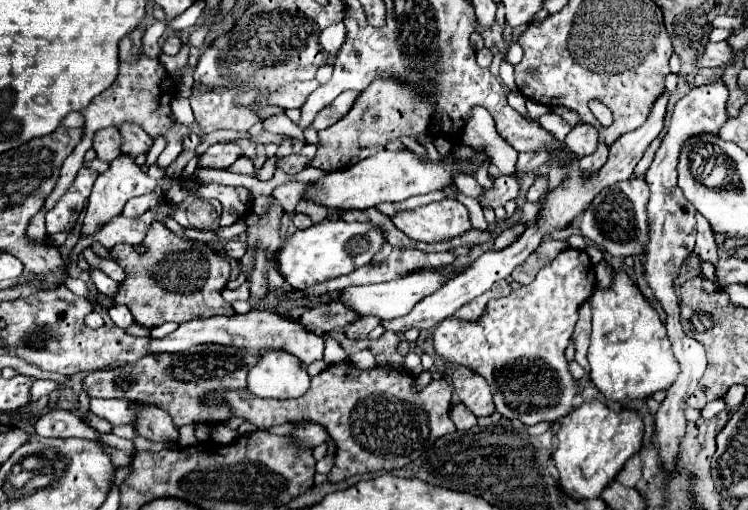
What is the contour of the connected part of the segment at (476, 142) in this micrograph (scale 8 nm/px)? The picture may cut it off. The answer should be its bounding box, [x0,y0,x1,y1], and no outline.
[462,108,518,176]

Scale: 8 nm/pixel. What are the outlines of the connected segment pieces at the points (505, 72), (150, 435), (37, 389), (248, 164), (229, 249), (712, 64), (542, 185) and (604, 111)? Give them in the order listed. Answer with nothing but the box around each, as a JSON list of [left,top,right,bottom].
[[500,58,518,91],[136,406,178,442],[30,380,56,400],[227,157,257,178],[224,240,246,260],[696,42,732,68],[528,174,548,202],[590,100,612,126]]

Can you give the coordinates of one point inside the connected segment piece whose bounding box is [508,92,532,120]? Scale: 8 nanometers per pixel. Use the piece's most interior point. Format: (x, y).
(517, 102)

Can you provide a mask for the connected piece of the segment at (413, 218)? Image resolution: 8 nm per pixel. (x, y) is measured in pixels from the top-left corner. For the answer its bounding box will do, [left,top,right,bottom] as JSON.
[390,198,470,242]

